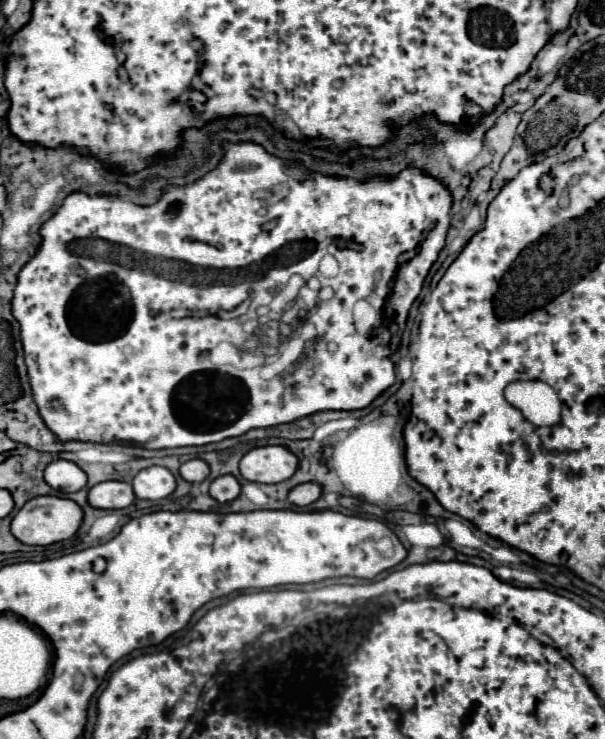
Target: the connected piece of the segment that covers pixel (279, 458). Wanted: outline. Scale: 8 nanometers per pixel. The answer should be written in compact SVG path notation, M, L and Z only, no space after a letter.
M263 446L249 450L241 462L241 476L249 482L277 484L289 480L299 466L299 458L285 446Z

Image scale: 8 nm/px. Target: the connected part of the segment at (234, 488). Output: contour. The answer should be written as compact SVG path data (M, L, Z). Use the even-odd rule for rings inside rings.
M227 474L227 476L219 476L211 482L211 488L209 488L211 496L219 502L231 502L235 500L239 494L241 494L241 484L237 482L235 476Z

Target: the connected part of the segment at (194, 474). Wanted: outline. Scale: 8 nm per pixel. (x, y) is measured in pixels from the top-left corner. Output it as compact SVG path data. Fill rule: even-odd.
M193 458L189 462L185 462L179 470L179 474L187 480L187 482L203 482L209 476L209 464L201 458Z

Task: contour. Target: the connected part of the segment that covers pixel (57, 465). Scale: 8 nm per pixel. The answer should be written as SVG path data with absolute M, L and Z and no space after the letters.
M55 460L45 468L45 480L55 490L77 492L87 484L87 474L75 462Z

